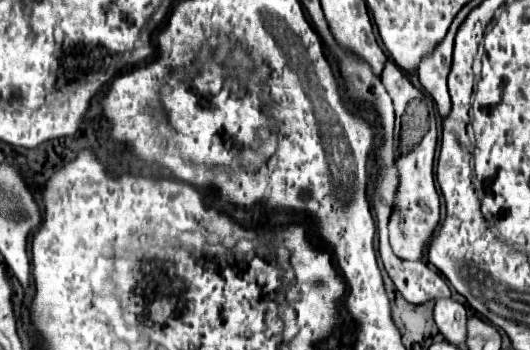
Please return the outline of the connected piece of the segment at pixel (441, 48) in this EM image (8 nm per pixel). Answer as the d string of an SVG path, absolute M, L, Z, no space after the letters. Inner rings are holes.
M454 30L446 34L442 44L438 44L438 50L434 50L430 56L426 56L426 60L422 60L418 72L422 88L434 98L438 114L442 118L446 118L452 108L446 88L446 80L452 66L452 48L454 48Z

